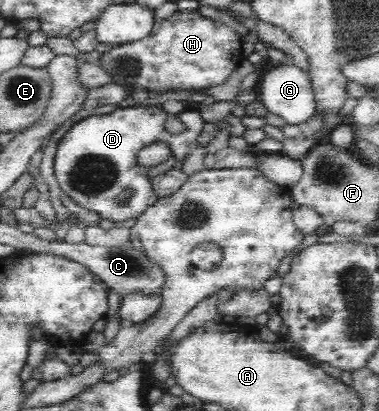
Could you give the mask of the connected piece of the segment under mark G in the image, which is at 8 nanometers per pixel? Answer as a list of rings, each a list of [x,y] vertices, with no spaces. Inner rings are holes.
[[[294,65],[276,67],[267,72],[257,85],[256,91],[257,100],[262,103],[263,108],[270,115],[282,119],[286,126],[300,125],[308,121],[317,111],[317,100],[312,89],[312,81],[306,72]]]

